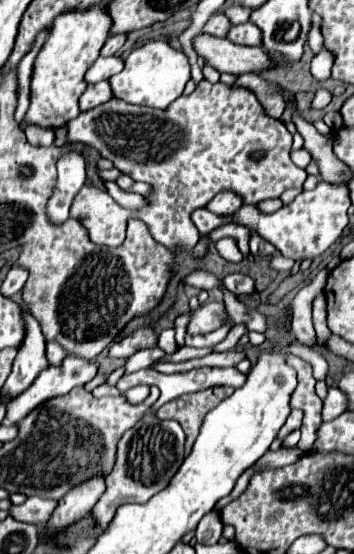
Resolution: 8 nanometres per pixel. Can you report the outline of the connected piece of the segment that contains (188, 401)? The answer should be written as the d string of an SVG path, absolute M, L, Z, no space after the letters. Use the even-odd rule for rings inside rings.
M211 386L199 392L191 392L191 394L183 394L183 406L181 400L171 400L167 404L163 404L157 412L159 418L171 418L177 420L183 430L185 430L185 454L191 452L191 446L195 442L195 438L199 436L199 428L203 424L203 418L209 410L213 410L223 398L233 394L233 386Z

